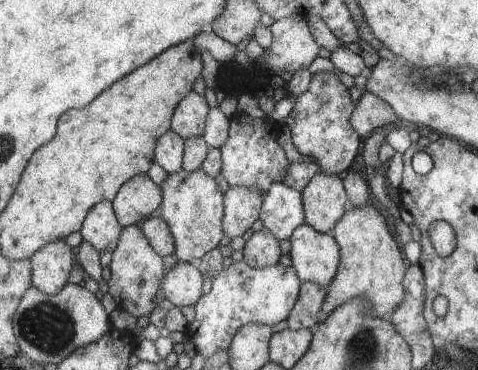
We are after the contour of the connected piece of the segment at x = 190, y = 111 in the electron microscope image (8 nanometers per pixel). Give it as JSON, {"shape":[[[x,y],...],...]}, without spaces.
{"shape":[[[190,91],[173,113],[172,128],[180,137],[202,137],[208,123],[208,103],[202,95]]]}

